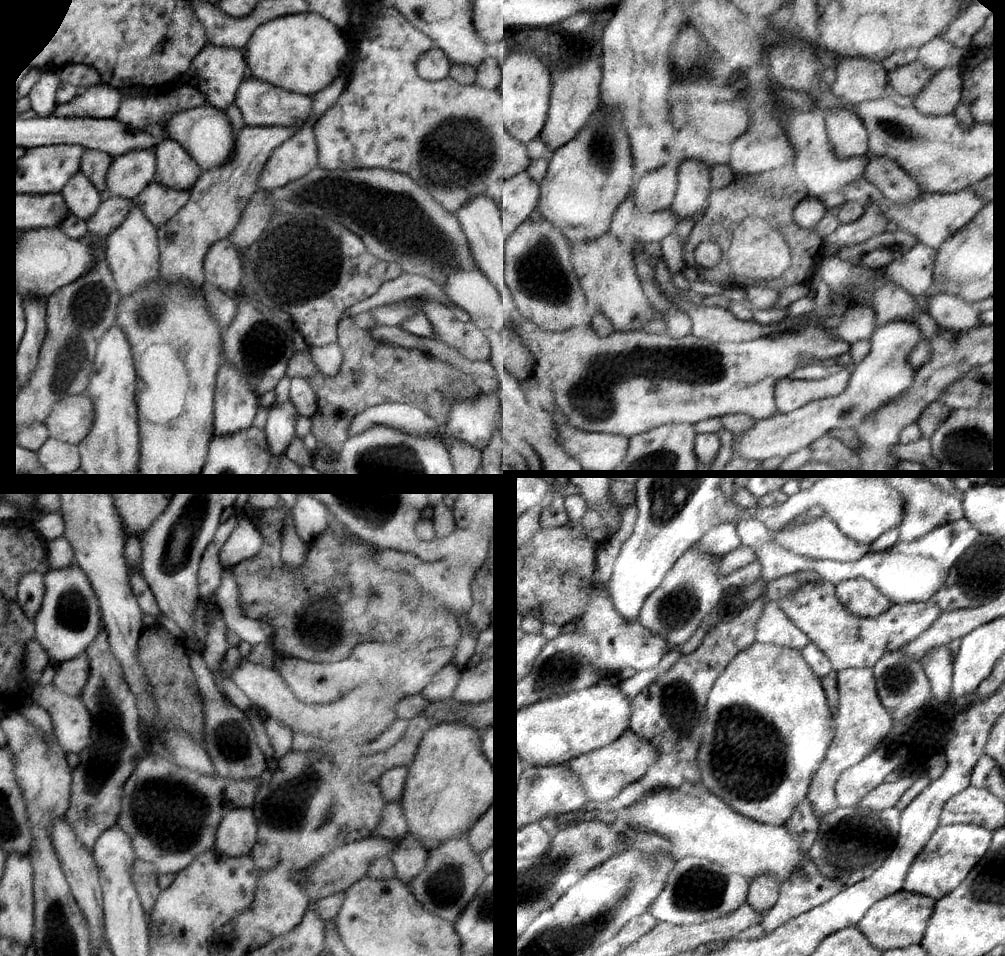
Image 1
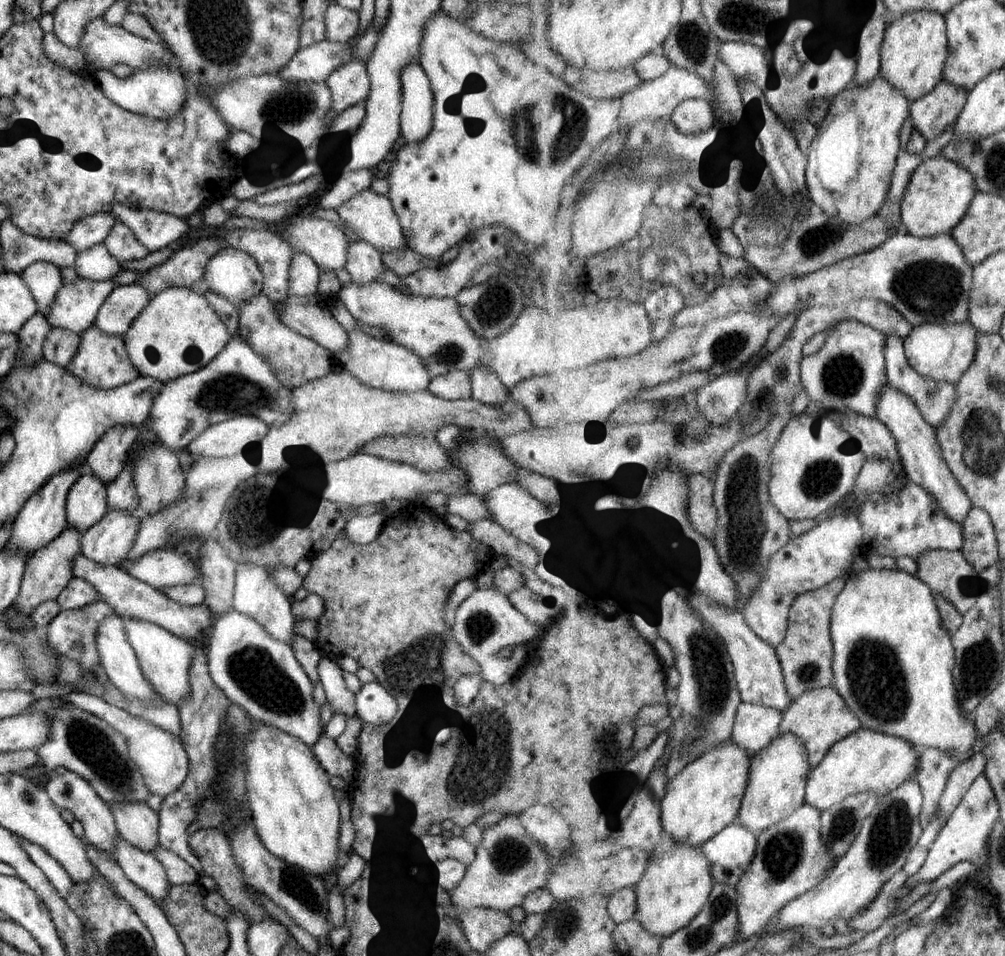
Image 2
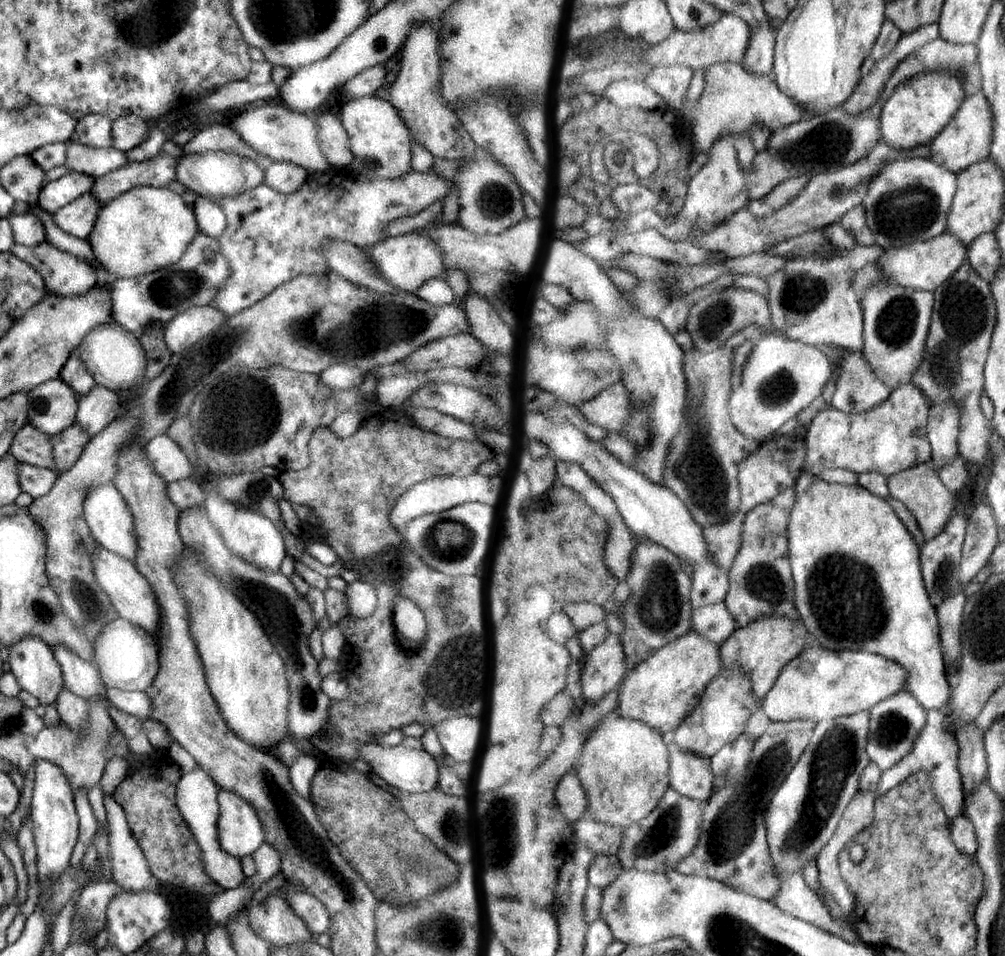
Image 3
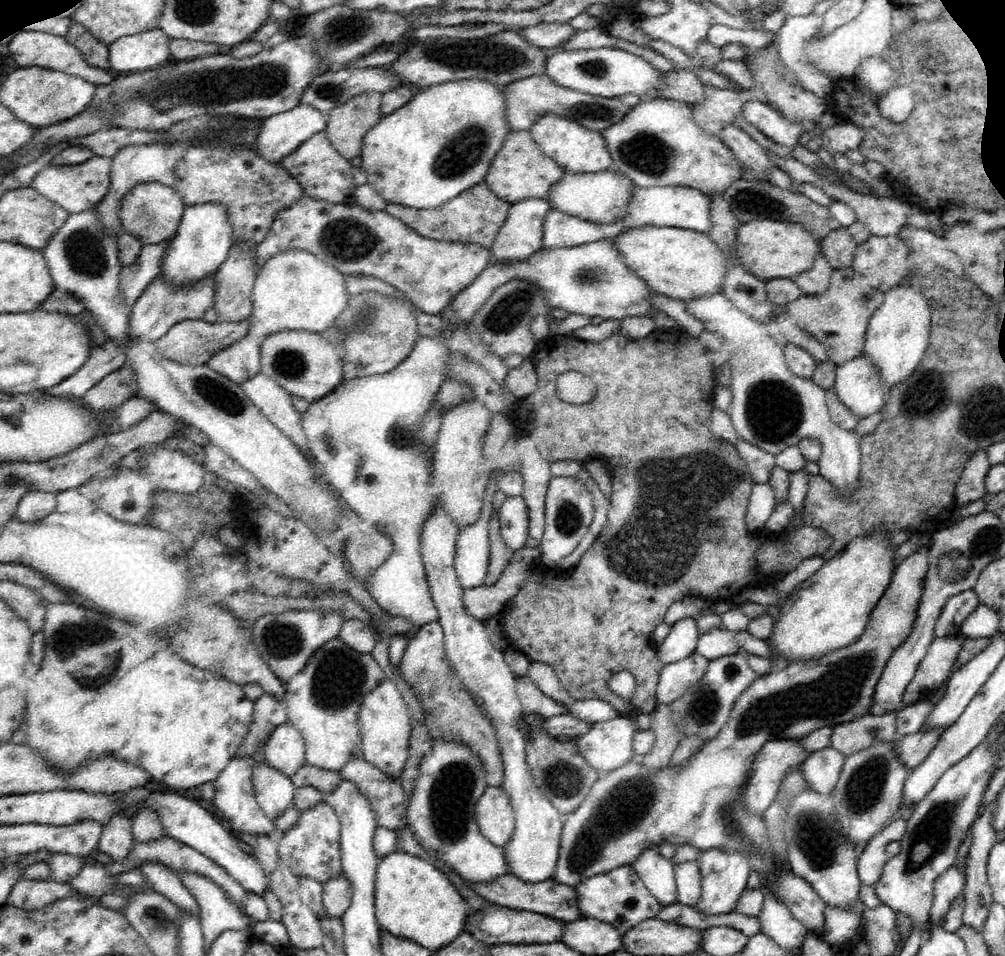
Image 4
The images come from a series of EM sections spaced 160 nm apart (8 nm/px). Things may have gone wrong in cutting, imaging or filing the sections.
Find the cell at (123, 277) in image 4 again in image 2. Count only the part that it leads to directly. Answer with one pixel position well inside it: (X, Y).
(935, 398)

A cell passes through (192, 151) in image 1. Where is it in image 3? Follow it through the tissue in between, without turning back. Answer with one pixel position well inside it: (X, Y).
(113, 355)

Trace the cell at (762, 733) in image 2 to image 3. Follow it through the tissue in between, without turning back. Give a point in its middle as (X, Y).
(717, 622)

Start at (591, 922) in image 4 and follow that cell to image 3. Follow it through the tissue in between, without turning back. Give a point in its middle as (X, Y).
(51, 405)

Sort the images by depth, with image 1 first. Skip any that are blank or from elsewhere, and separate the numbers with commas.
1, 3, 2, 4

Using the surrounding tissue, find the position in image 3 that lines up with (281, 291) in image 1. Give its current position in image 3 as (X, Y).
(240, 448)

